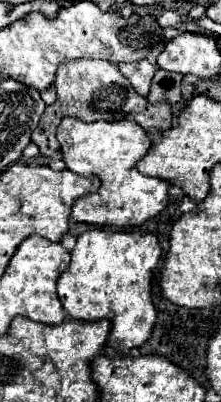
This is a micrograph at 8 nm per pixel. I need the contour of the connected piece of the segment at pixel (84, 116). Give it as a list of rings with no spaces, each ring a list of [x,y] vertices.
[[[70,60],[60,64],[56,72],[56,92],[58,100],[48,106],[40,118],[38,128],[32,132],[32,142],[40,148],[44,156],[54,156],[60,152],[60,144],[56,140],[56,128],[66,116],[78,116],[78,120],[84,122],[96,122],[96,120],[134,120],[142,124],[146,130],[158,128],[158,130],[168,130],[172,122],[172,112],[170,104],[160,102],[160,104],[150,104],[144,96],[140,96],[128,78],[124,78],[118,70],[116,64],[106,62],[106,60]]]

